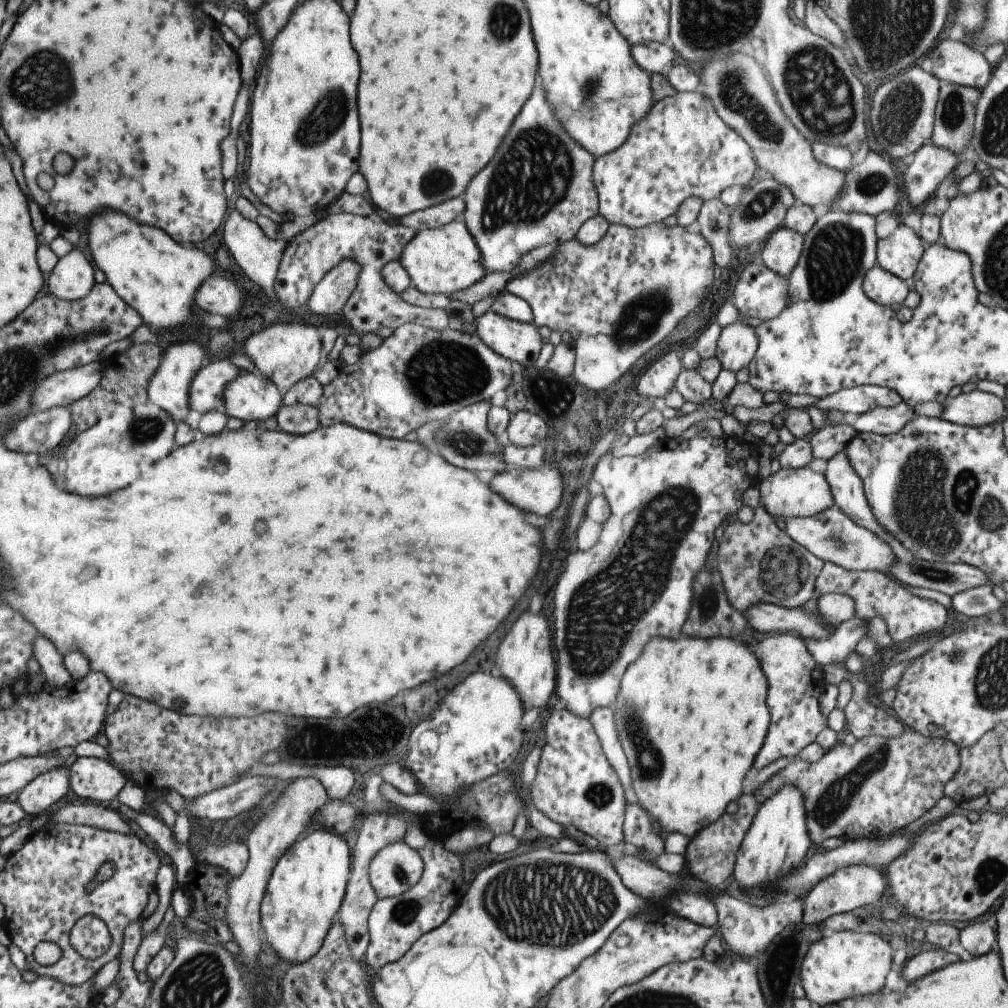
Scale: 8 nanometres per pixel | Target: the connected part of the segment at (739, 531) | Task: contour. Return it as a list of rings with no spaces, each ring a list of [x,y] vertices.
[[[761,505],[754,509],[749,522],[730,522],[717,542],[716,565],[725,596],[732,609],[737,609],[741,614],[751,605],[759,603],[773,603],[795,610],[807,606],[814,590],[814,580],[823,563],[779,530],[774,518]]]

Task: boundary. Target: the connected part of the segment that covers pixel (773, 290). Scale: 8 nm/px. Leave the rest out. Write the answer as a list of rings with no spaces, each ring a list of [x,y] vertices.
[[[752,261],[747,263],[739,272],[731,292],[731,302],[743,318],[750,316],[766,321],[775,318],[785,306],[785,298],[787,297],[786,279],[769,270],[763,263],[757,264],[757,262]]]

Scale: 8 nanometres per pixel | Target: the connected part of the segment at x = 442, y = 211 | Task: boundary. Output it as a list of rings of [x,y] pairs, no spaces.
[[[459,196],[402,217],[387,216],[385,212],[381,212],[375,207],[374,212],[384,219],[388,219],[392,224],[396,223],[416,232],[420,228],[436,229],[451,222],[454,218],[460,219],[464,206],[465,201]]]

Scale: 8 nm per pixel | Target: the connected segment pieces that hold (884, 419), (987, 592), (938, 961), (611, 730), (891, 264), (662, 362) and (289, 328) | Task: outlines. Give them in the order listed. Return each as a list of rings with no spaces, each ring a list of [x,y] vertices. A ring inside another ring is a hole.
[[[901,401],[891,408],[875,407],[860,415],[853,429],[855,432],[888,435],[903,428],[915,415],[913,407]]]
[[[991,585],[970,588],[950,597],[954,610],[965,616],[985,616],[989,612],[1000,610],[1002,602],[991,593]]]
[[[948,949],[921,951],[911,957],[897,972],[908,985],[915,979],[923,978],[926,974],[942,969],[944,966],[959,961],[957,952]]]
[[[611,708],[593,709],[588,721],[593,727],[595,736],[599,739],[605,758],[616,772],[622,788],[627,788],[630,785],[630,772],[613,724]]]
[[[899,223],[888,238],[876,239],[876,264],[906,281],[911,279],[926,246],[909,227]]]
[[[666,351],[665,354],[653,361],[643,373],[636,386],[636,392],[647,398],[663,397],[673,389],[676,376],[681,369],[680,355],[676,351]]]
[[[301,321],[275,322],[251,333],[241,349],[259,374],[270,380],[282,395],[297,381],[311,376],[321,365],[320,334],[320,329]]]

